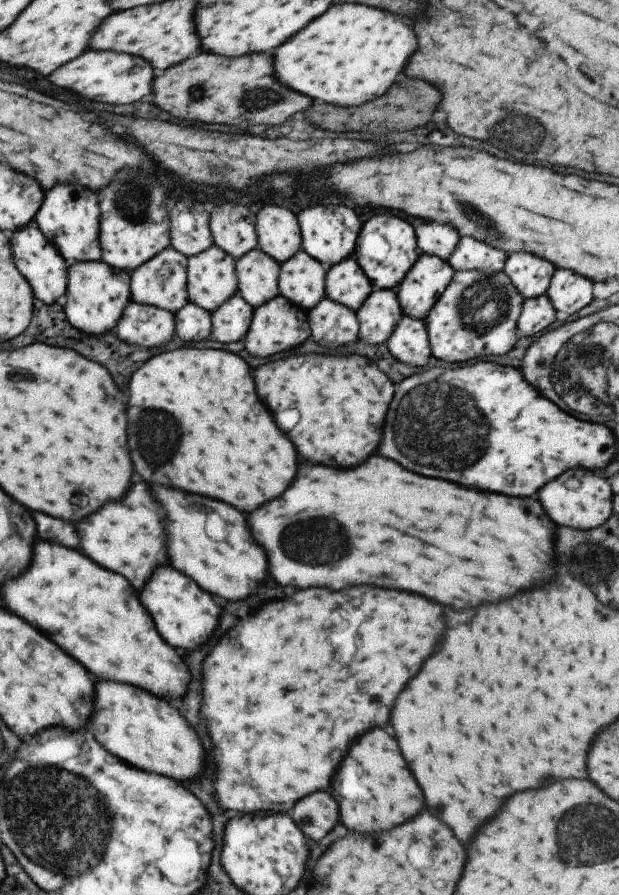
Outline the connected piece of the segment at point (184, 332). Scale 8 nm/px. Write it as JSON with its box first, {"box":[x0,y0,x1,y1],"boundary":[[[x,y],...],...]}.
{"box":[175,303,212,342],"boundary":[[[186,303],[175,314],[176,333],[186,342],[200,342],[210,339],[212,315],[201,306]]]}

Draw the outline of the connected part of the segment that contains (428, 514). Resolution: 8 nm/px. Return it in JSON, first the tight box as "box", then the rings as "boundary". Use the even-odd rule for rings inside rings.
{"box":[248,456,556,610],"boundary":[[[372,456],[366,464],[362,464],[358,468],[352,468],[352,470],[340,470],[340,474],[338,474],[336,468],[300,466],[300,472],[298,472],[298,476],[296,476],[296,480],[292,482],[290,488],[280,498],[264,504],[262,508],[250,514],[248,522],[250,522],[250,528],[252,528],[252,534],[254,534],[256,542],[260,542],[268,552],[270,574],[282,586],[296,586],[296,588],[326,586],[326,588],[332,588],[332,590],[342,590],[342,588],[346,588],[346,584],[370,584],[382,586],[382,588],[394,588],[394,590],[406,590],[406,592],[422,594],[422,596],[426,596],[430,600],[436,600],[444,606],[454,606],[456,610],[468,610],[472,606],[476,608],[482,602],[498,602],[502,598],[516,596],[520,590],[542,586],[552,578],[552,574],[556,574],[554,524],[546,516],[546,512],[544,512],[544,508],[540,506],[538,500],[510,498],[502,494],[478,492],[475,488],[464,488],[447,480],[426,478],[409,470],[404,470],[394,460],[388,460],[382,458],[382,456]]]}

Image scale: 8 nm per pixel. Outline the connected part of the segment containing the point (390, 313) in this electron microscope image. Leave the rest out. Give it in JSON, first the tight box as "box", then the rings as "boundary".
{"box":[356,289,403,344],"boundary":[[[374,289],[356,311],[359,338],[368,344],[384,344],[403,317],[395,289]]]}

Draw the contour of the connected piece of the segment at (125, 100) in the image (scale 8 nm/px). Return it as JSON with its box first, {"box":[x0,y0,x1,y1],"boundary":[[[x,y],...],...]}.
{"box":[47,49,155,104],"boundary":[[[86,49],[79,57],[59,66],[52,72],[52,78],[47,76],[48,80],[52,80],[54,86],[76,92],[78,96],[90,100],[90,102],[104,102],[104,104],[134,104],[138,100],[142,100],[148,90],[152,88],[152,80],[154,80],[155,70],[143,58],[138,58],[126,53],[115,53],[112,51],[92,51]]]}

